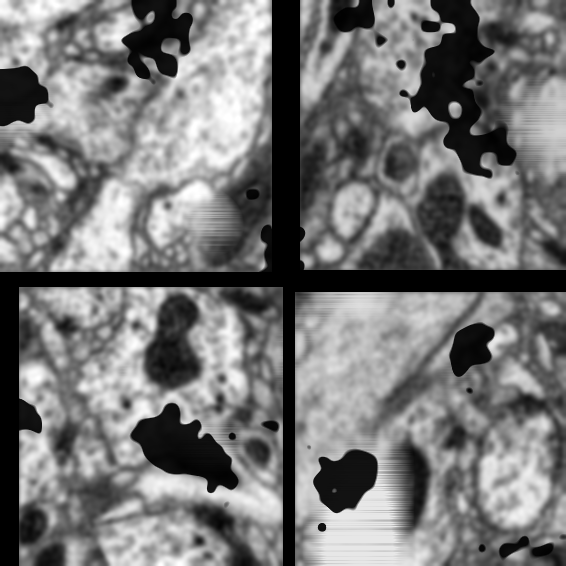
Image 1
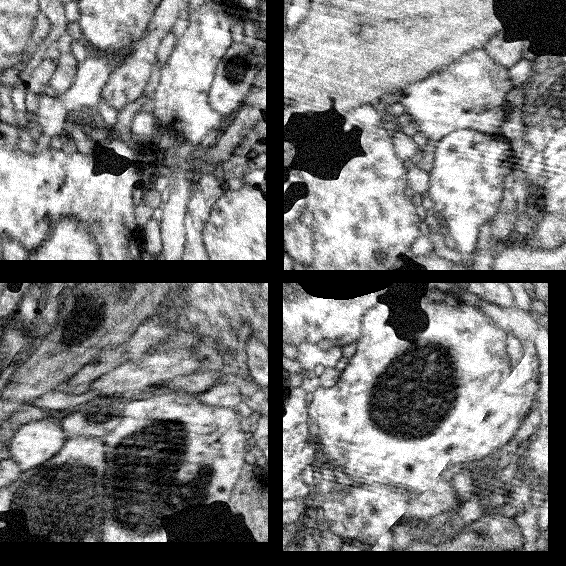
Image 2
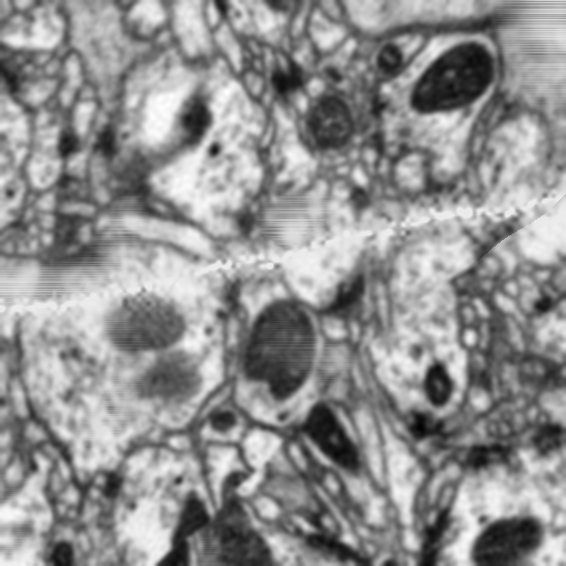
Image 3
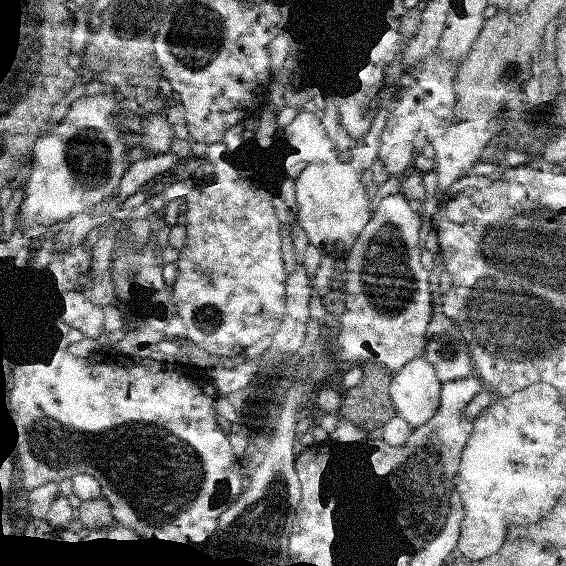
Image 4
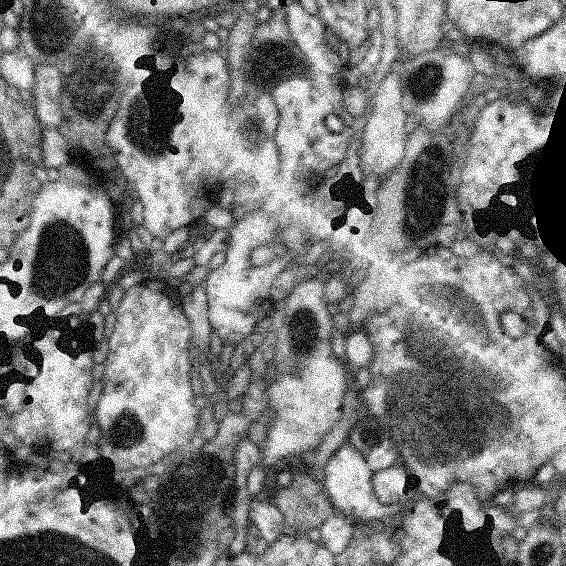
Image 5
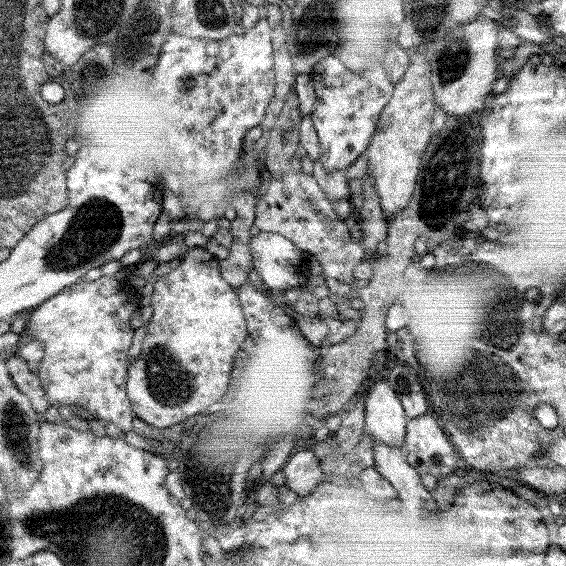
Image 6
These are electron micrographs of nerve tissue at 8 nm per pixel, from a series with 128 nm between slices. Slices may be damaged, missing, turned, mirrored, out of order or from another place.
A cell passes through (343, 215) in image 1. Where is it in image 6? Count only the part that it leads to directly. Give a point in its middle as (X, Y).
(385, 415)

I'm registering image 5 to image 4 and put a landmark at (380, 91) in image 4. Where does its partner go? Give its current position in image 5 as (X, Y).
(315, 170)

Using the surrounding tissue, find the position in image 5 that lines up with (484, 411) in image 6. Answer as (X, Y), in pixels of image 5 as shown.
(467, 449)

